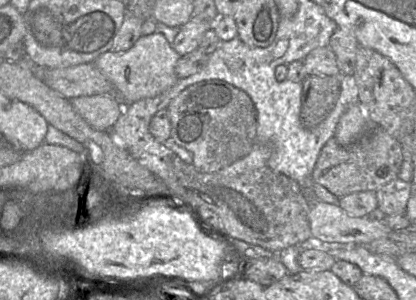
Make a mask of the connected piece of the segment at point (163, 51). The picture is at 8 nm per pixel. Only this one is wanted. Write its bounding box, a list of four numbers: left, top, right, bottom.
[93,33,180,106]

